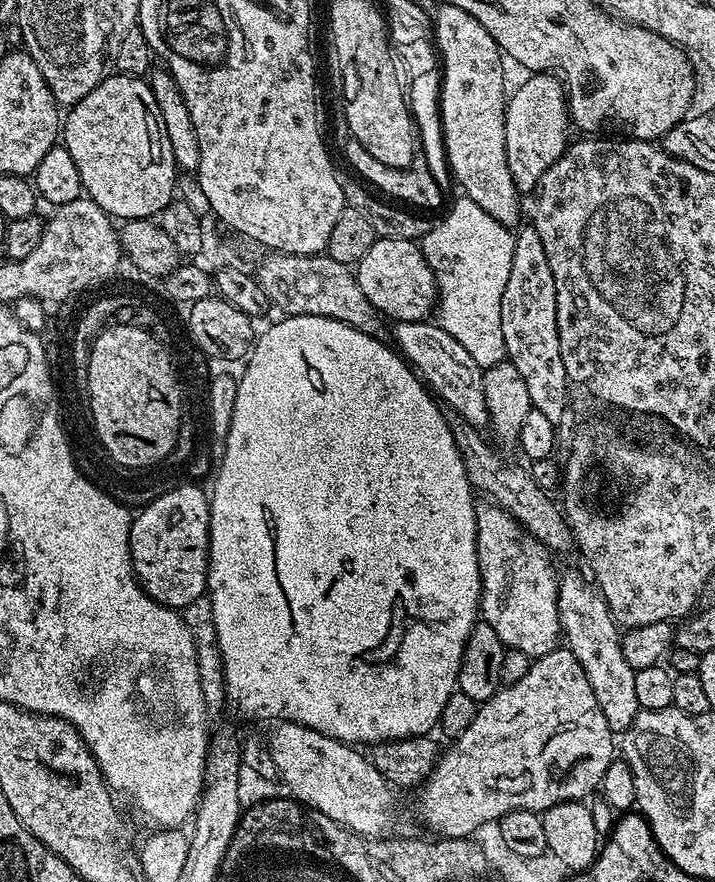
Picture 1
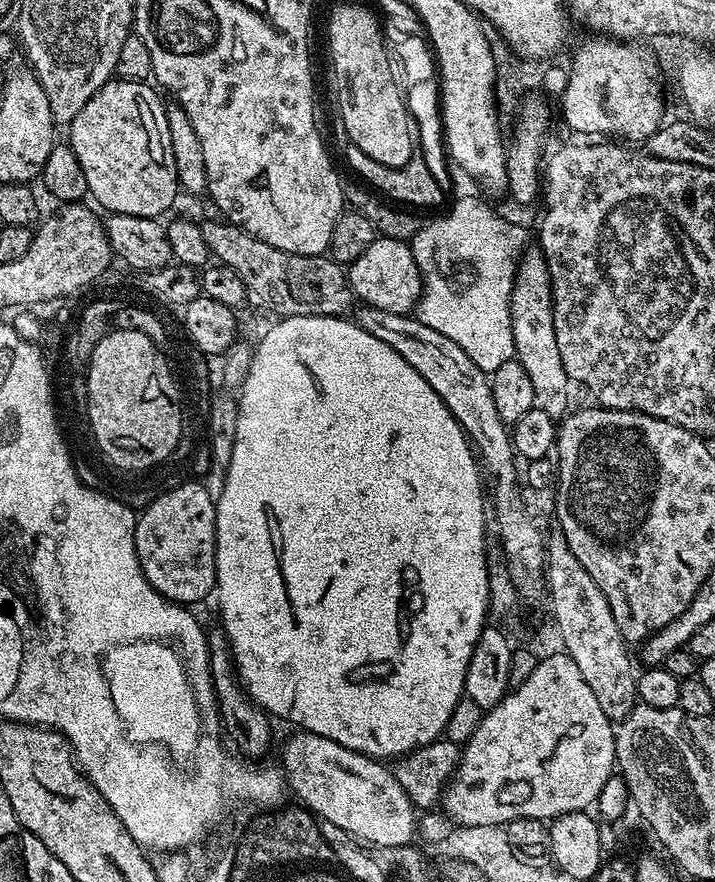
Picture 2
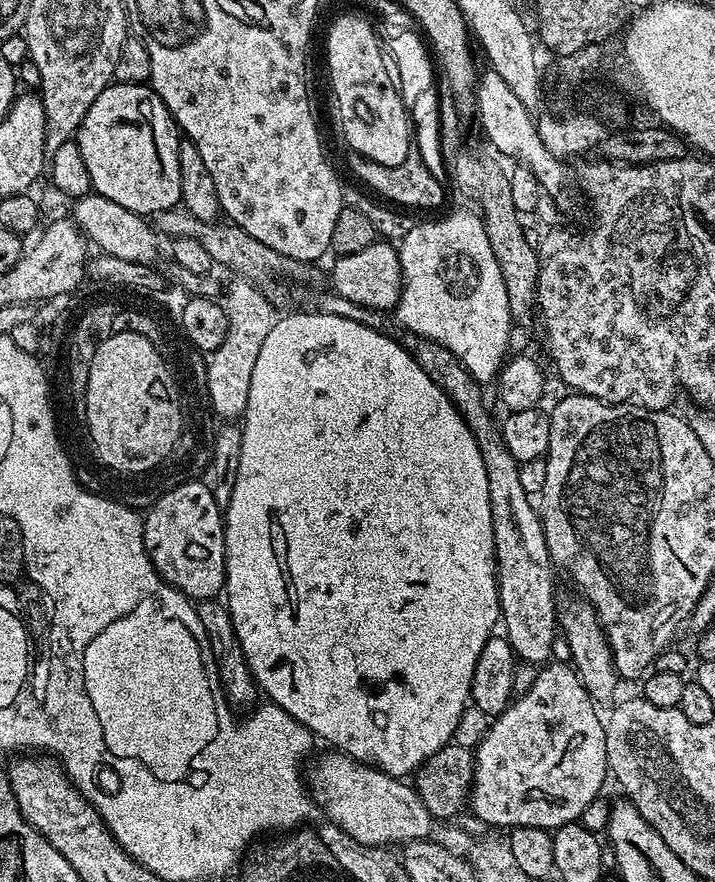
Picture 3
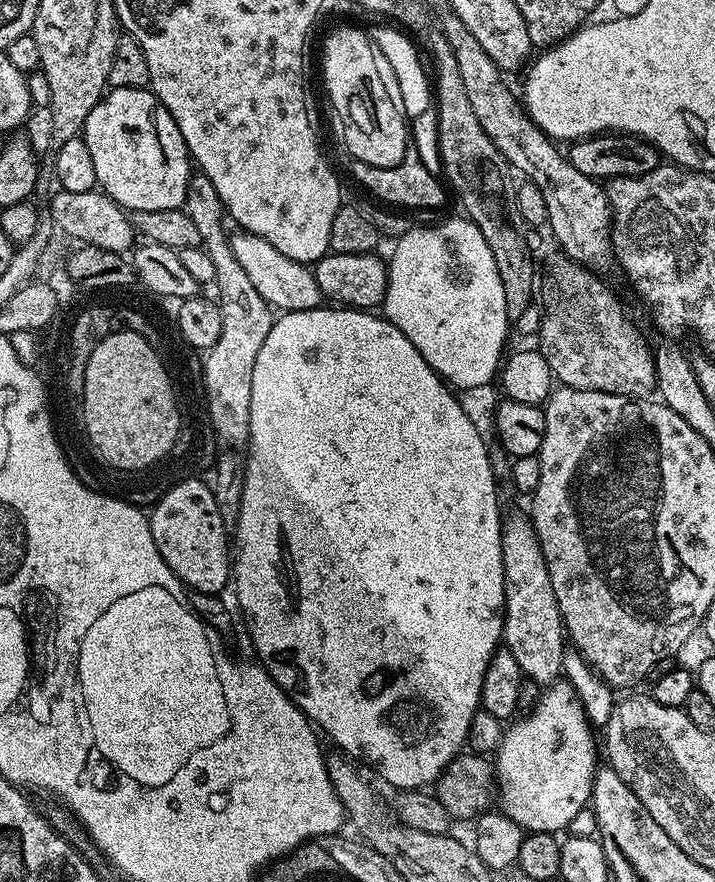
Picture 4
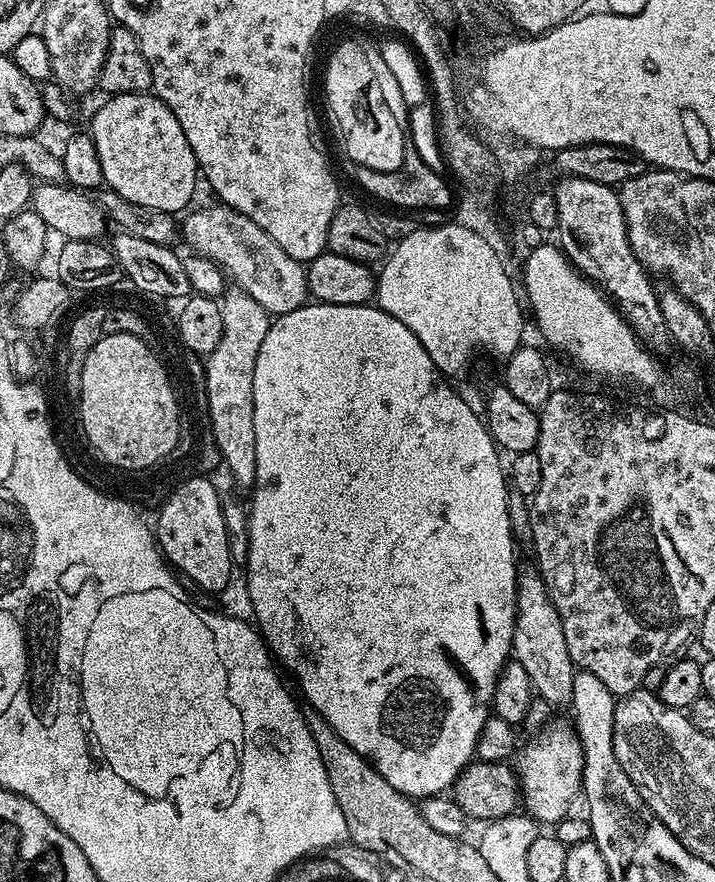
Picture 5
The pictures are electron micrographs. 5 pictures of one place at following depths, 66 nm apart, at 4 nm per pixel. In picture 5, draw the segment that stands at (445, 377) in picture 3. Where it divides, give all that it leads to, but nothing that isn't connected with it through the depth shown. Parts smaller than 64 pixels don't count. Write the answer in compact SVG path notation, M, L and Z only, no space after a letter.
M532 568L526 571L523 569L517 575L512 653L513 659L525 667L533 691L538 696L546 698L548 704L554 708L571 705L576 696L576 667L567 649L561 616L549 597L539 571Z

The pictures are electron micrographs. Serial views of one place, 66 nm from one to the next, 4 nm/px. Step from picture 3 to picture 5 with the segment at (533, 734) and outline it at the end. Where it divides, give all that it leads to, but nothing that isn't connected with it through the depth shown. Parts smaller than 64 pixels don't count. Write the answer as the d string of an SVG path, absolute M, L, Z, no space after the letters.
M549 723L533 739L536 740L533 744L528 744L525 748L523 745L518 756L518 779L523 807L527 815L544 826L557 825L573 811L572 803L581 795L584 782L584 747L580 745L577 729L573 725L571 728L568 724L556 723Z

